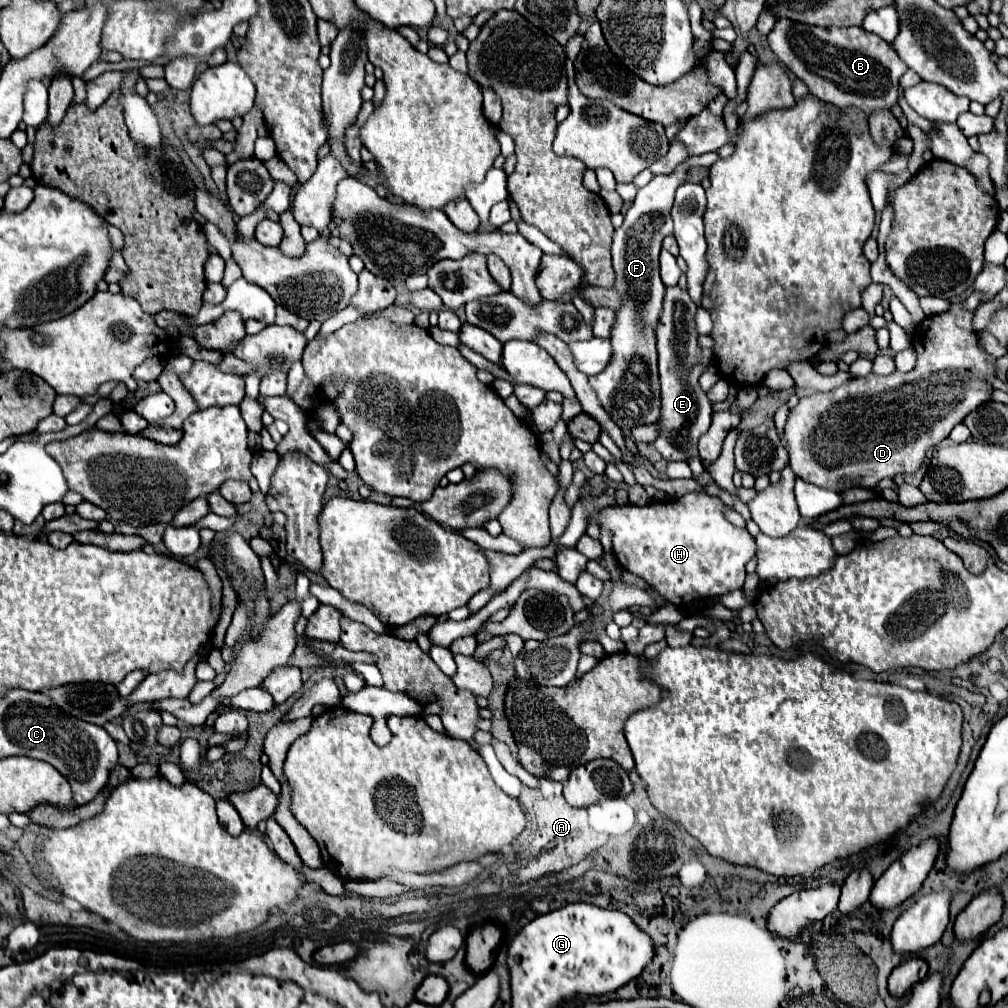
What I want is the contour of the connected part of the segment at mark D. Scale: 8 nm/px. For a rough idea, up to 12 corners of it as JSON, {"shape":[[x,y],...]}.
{"shape":[[962,302],[916,366],[788,414],[790,468],[840,492],[912,474],[990,400],[996,358]]}

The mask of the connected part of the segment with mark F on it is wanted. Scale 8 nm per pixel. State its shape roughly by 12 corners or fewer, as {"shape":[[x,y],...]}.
{"shape":[[688,166],[638,190],[614,232],[614,358],[590,376],[622,428],[660,418],[658,254]]}

